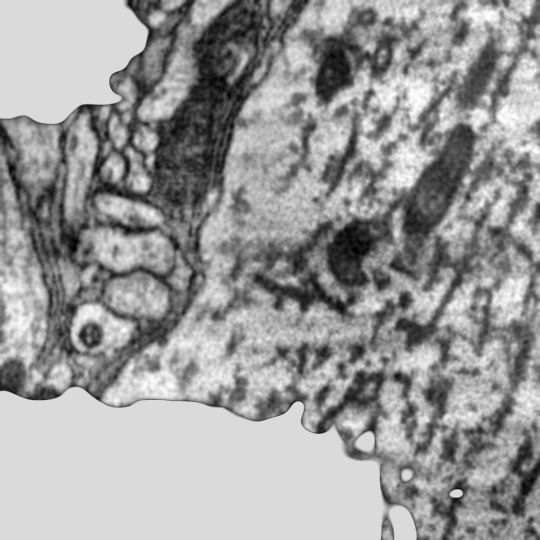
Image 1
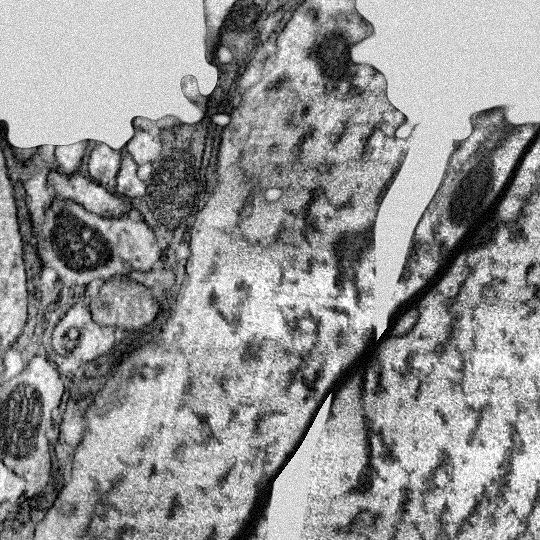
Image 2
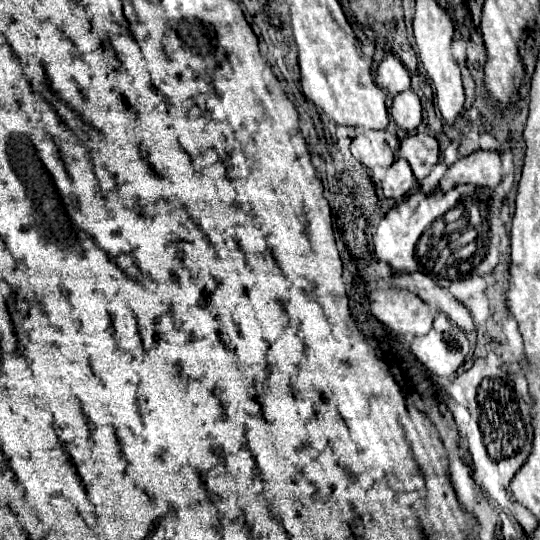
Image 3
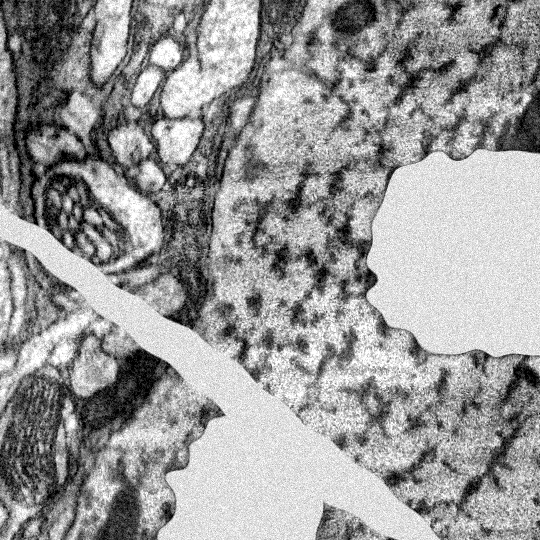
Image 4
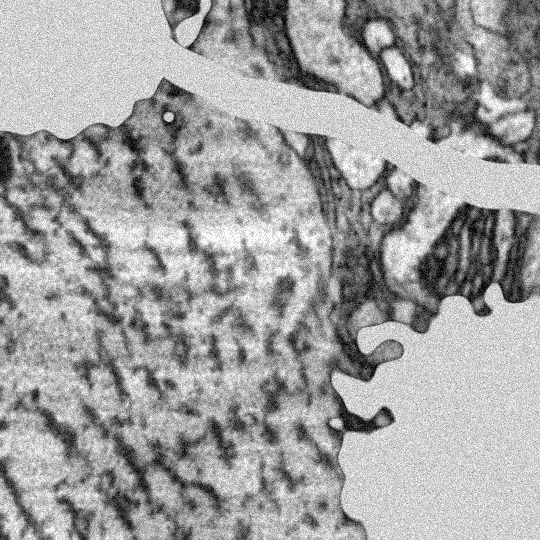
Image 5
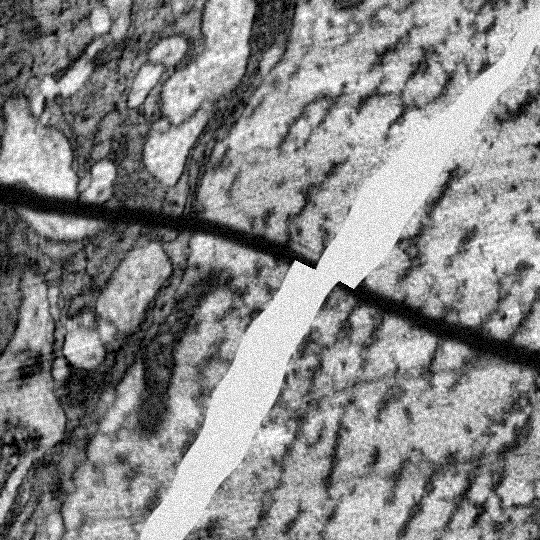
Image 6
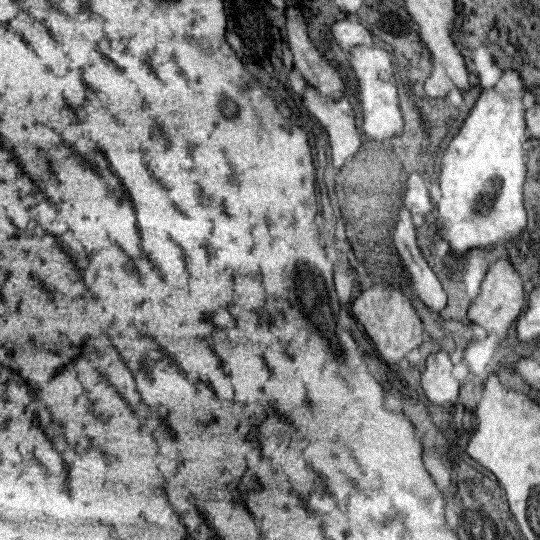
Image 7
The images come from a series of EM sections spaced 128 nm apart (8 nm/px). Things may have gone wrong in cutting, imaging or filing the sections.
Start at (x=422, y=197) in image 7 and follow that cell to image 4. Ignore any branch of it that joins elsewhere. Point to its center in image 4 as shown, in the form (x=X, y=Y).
(x=129, y=145)

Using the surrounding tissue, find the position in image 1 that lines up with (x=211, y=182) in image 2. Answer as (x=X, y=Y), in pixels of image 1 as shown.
(x=220, y=179)

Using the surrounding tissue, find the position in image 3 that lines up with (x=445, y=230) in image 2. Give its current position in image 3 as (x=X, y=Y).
(x=120, y=217)

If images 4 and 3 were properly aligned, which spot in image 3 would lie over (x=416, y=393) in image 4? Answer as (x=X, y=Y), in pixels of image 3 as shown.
(x=130, y=404)

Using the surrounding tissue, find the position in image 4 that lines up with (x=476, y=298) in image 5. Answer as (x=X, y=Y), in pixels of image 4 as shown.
(x=46, y=277)

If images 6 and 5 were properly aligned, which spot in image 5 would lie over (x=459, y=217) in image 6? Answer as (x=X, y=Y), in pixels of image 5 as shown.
(x=86, y=215)

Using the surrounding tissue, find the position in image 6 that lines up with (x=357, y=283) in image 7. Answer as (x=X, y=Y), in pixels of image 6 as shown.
(x=168, y=248)

